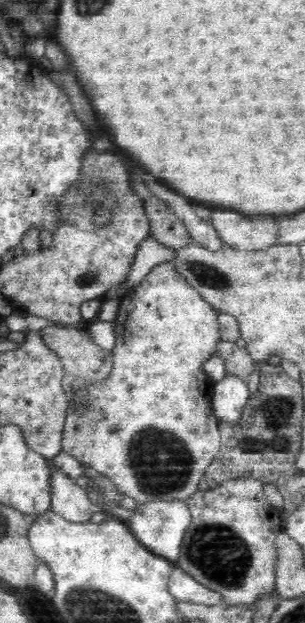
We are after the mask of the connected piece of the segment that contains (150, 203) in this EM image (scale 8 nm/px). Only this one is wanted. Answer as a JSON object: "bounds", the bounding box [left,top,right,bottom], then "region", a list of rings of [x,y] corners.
{"bounds":[144,197,193,249],"region":[[[158,197],[144,199],[144,211],[150,219],[151,234],[157,242],[172,249],[178,249],[193,242],[182,219]]]}

